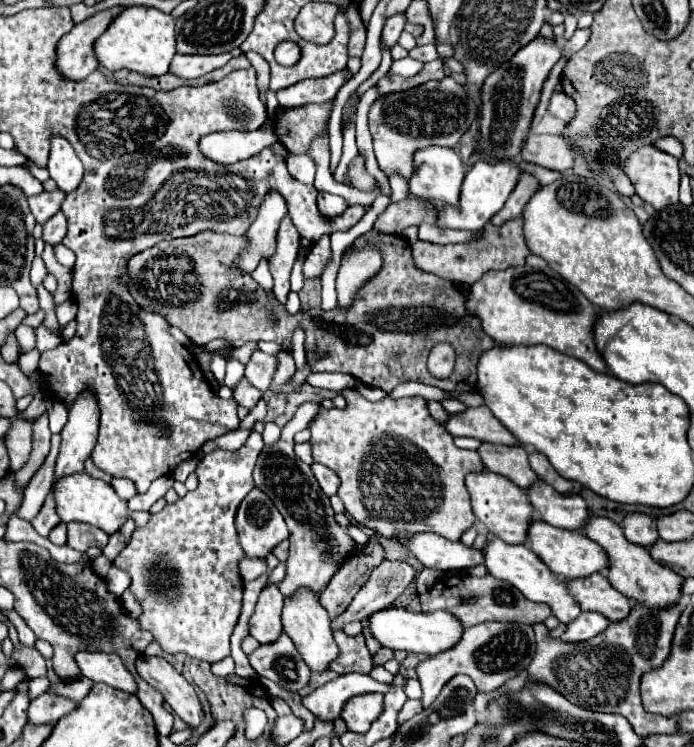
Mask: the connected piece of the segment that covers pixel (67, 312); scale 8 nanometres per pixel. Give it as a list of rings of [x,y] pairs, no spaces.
[[[67,300],[56,307],[56,316],[59,327],[64,327],[70,321],[76,318],[78,311],[77,303],[73,300]]]

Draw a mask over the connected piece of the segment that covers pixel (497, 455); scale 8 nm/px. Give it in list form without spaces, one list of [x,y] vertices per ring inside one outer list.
[[[484,441],[478,447],[478,455],[488,471],[508,477],[522,489],[528,489],[538,479],[528,465],[528,451],[522,445],[510,447],[510,445],[494,445]]]

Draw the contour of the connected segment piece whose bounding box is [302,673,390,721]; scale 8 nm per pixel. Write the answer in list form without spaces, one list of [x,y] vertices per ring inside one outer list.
[[[348,673],[348,675],[338,675],[334,681],[306,695],[302,699],[302,705],[320,719],[328,721],[340,715],[342,705],[350,697],[364,693],[386,693],[386,689],[390,689],[390,683],[380,683],[366,673]]]

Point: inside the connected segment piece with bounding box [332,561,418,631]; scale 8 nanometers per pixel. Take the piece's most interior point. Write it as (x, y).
(389, 580)

